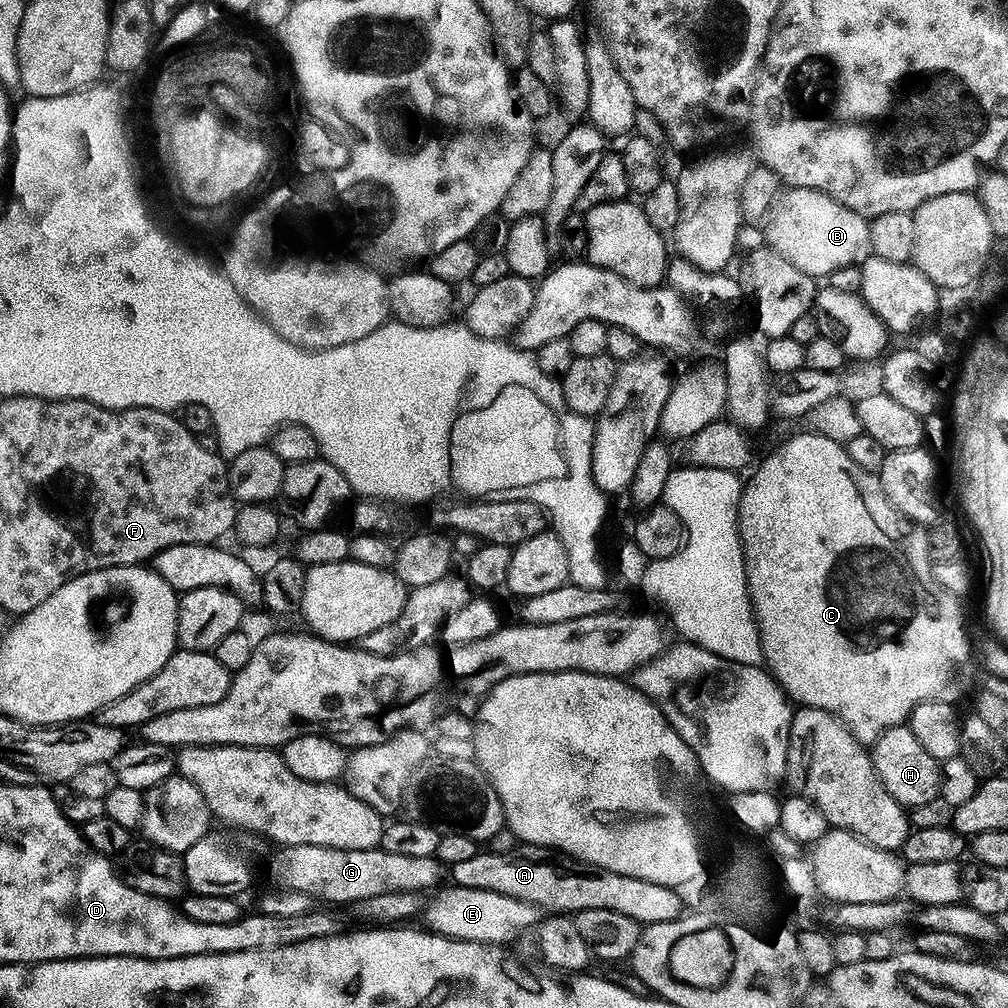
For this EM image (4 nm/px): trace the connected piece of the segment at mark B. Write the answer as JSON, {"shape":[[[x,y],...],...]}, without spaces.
{"shape":[[[809,188],[785,191],[778,209],[771,217],[771,224],[772,249],[782,254],[786,262],[794,262],[798,270],[813,278],[827,278],[842,266],[863,265],[872,255],[869,221],[824,192],[815,192]]]}

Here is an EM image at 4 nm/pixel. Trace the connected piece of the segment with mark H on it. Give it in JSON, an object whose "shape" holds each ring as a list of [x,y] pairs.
{"shape":[[[907,723],[885,730],[870,745],[870,755],[882,786],[886,786],[888,793],[905,809],[922,806],[922,802],[930,802],[930,798],[940,794],[940,761],[926,754]]]}

